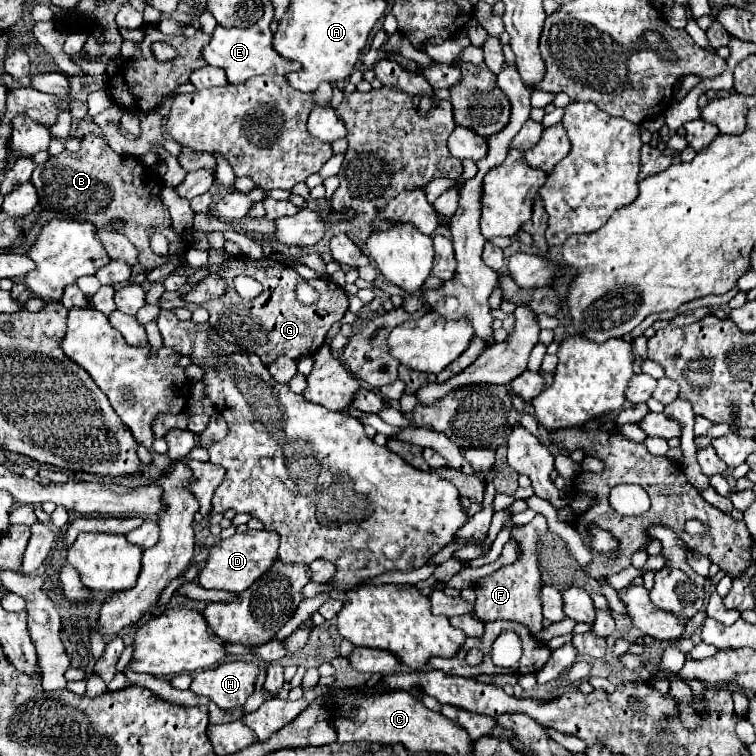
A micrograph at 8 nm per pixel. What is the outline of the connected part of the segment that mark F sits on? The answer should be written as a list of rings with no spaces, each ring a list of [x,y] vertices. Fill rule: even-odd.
[[[537,514],[529,524],[525,526],[513,526],[511,530],[511,540],[517,542],[519,546],[519,558],[509,564],[503,566],[495,572],[491,572],[489,576],[483,576],[475,582],[475,594],[477,594],[477,602],[475,602],[475,614],[483,620],[483,622],[491,622],[491,620],[511,620],[511,622],[519,622],[523,626],[529,628],[531,634],[537,634],[543,628],[543,614],[541,614],[541,572],[537,566],[537,546],[541,542],[541,536],[547,534],[547,520],[545,516]]]

